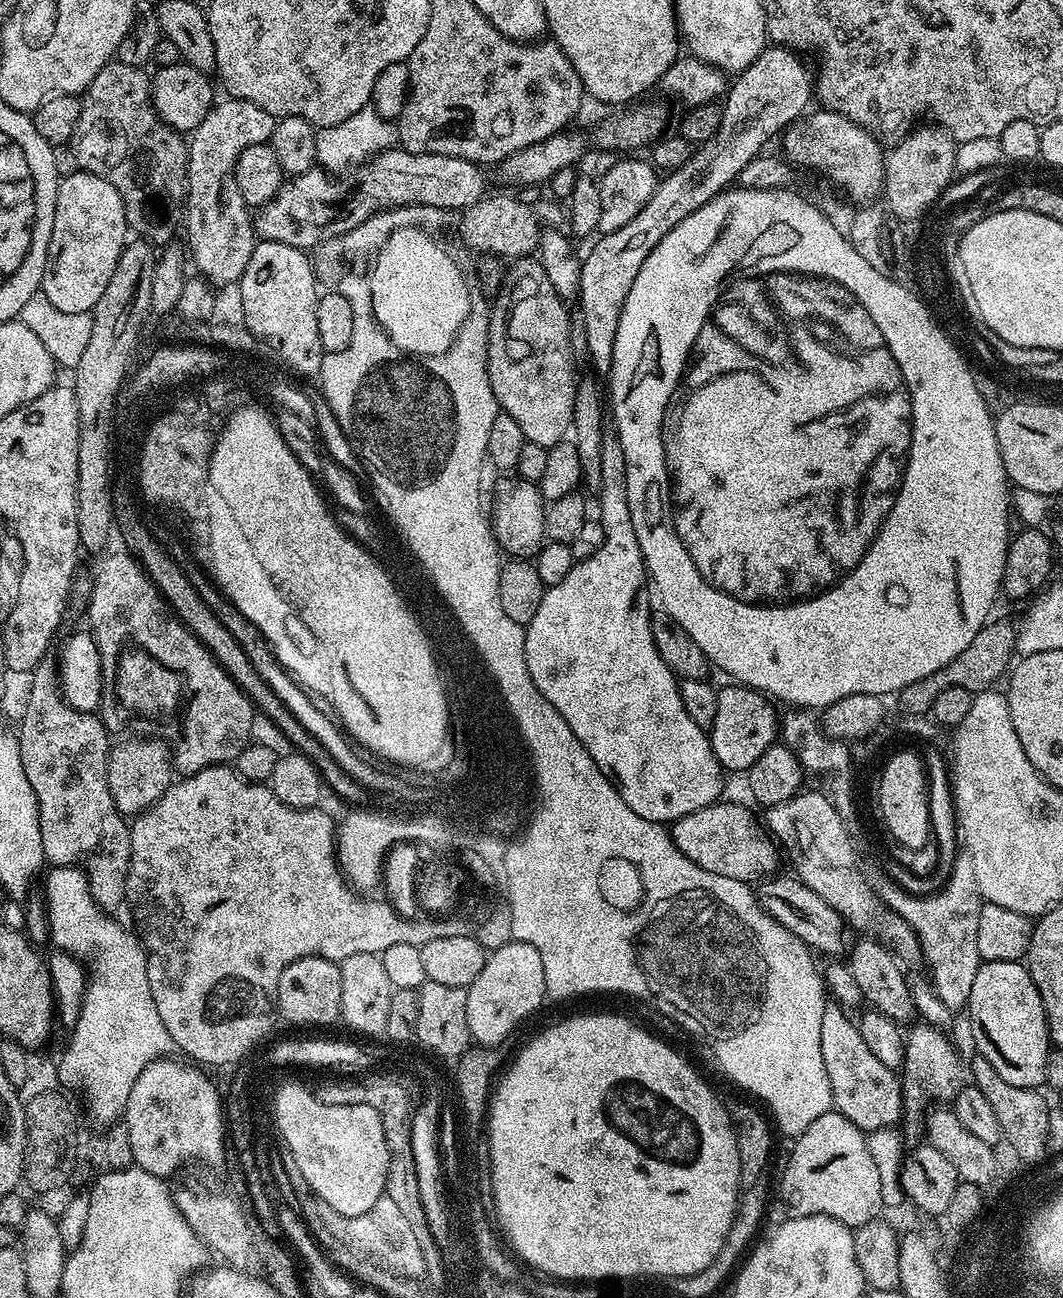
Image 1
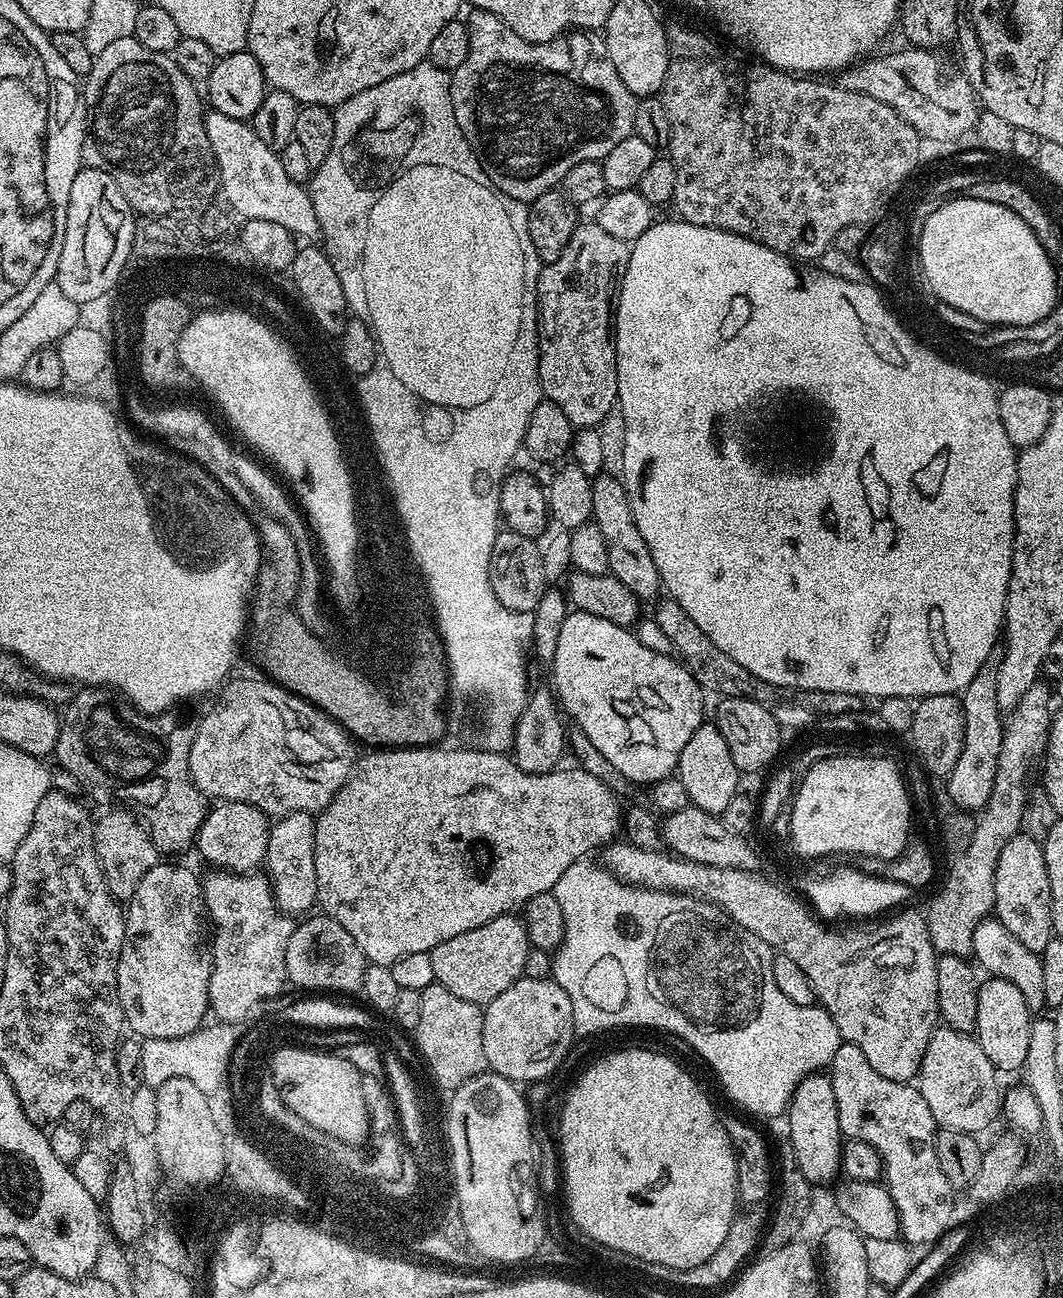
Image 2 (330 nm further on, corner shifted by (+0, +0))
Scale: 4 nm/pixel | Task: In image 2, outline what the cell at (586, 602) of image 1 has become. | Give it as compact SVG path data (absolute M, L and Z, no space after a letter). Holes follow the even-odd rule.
M575 610L569 611L559 631L557 650L550 663L551 687L559 707L573 725L581 728L590 738L598 754L614 766L614 770L631 780L633 785L651 786L675 773L686 742L694 730L705 723L704 699L706 693L675 655L654 654L654 650L638 642L635 631L594 618Z

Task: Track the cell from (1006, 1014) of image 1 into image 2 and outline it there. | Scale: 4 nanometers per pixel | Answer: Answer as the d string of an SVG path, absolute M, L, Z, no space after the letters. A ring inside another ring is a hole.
M988 978L978 990L978 1022L974 1033L976 1041L986 1050L986 1058L996 1068L997 1073L1019 1073L1026 1062L1026 1050L1030 1047L1030 1026L1033 1013L1027 1008L1022 993L1013 982Z

